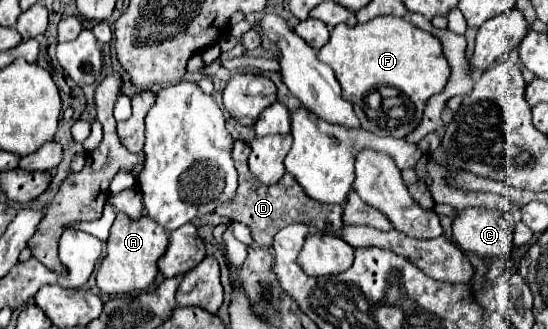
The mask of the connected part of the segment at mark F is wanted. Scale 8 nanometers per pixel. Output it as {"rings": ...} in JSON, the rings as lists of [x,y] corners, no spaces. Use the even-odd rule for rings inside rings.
{"rings":[[[381,16],[371,22],[347,26],[339,24],[331,30],[331,40],[317,52],[317,58],[331,66],[345,96],[361,122],[361,128],[377,136],[405,138],[421,122],[421,112],[433,94],[439,94],[449,78],[449,62],[443,54],[441,42],[433,40],[427,32],[417,30],[405,18]],[[393,88],[393,96],[383,94],[377,110],[367,104],[367,96],[375,90]]]}

